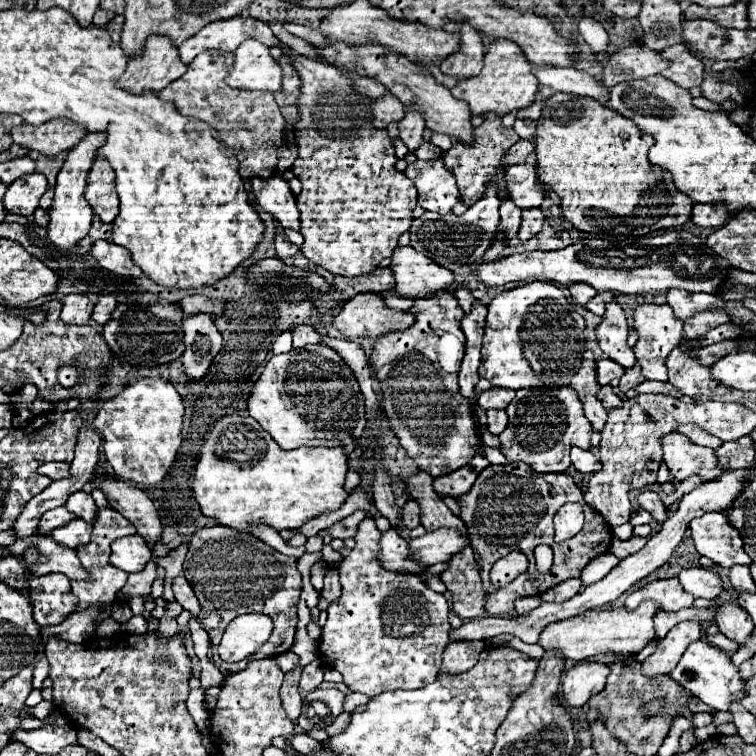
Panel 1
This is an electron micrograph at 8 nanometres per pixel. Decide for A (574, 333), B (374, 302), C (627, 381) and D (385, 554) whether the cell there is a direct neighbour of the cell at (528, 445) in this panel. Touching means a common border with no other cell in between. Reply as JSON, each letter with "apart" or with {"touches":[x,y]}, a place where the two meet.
{"A":{"touches":[542,385]},"B":"apart","C":"apart","D":"apart"}

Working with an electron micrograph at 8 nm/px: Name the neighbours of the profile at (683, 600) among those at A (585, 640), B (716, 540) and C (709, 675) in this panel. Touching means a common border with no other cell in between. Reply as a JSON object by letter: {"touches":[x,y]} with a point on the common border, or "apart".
{"A":{"touches":[641,603]},"B":"apart","C":"apart"}

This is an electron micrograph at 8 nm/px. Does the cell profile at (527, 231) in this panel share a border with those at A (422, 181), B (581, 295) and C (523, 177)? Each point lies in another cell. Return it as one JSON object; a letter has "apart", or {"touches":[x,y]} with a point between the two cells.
{"A":"apart","B":"apart","C":{"touches":[531,207]}}

